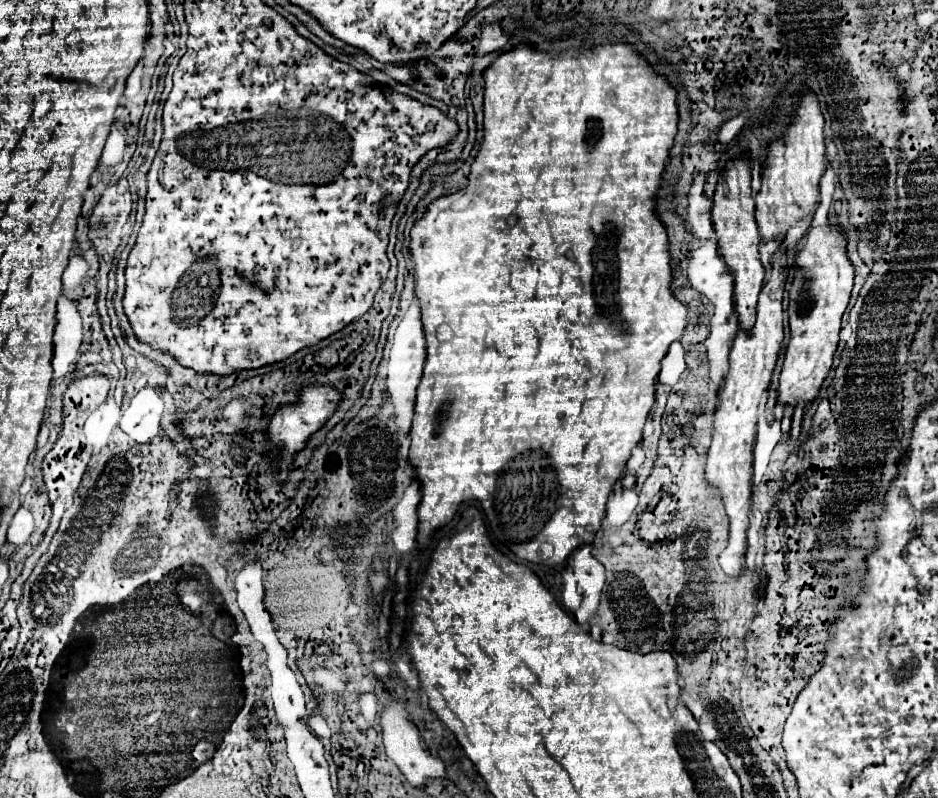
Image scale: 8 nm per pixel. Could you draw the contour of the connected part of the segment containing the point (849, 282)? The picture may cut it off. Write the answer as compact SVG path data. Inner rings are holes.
M811 228L803 250L795 258L795 274L789 288L791 342L785 352L785 364L779 380L779 402L793 410L801 406L805 412L813 404L833 364L841 318L853 288L853 264L847 258L845 246L847 242L839 228Z

